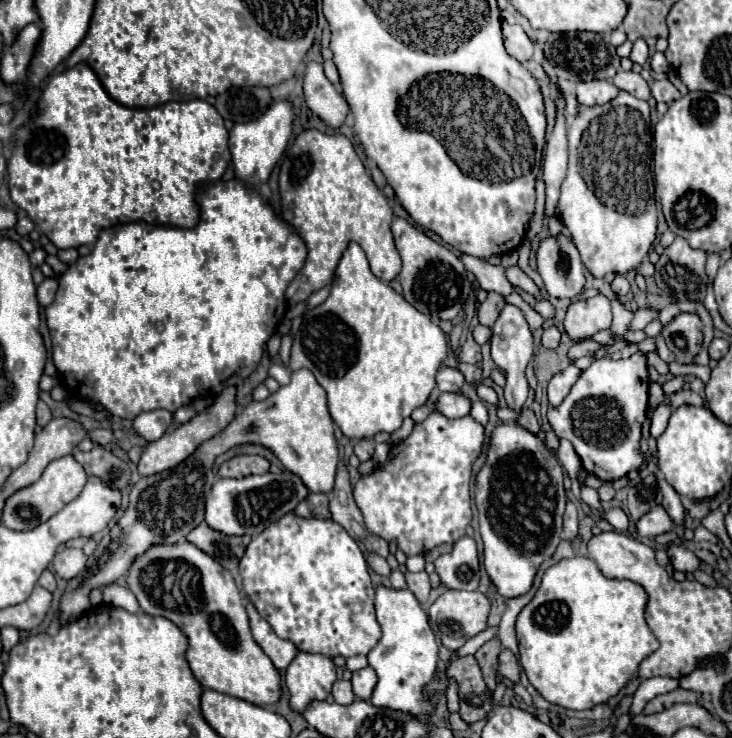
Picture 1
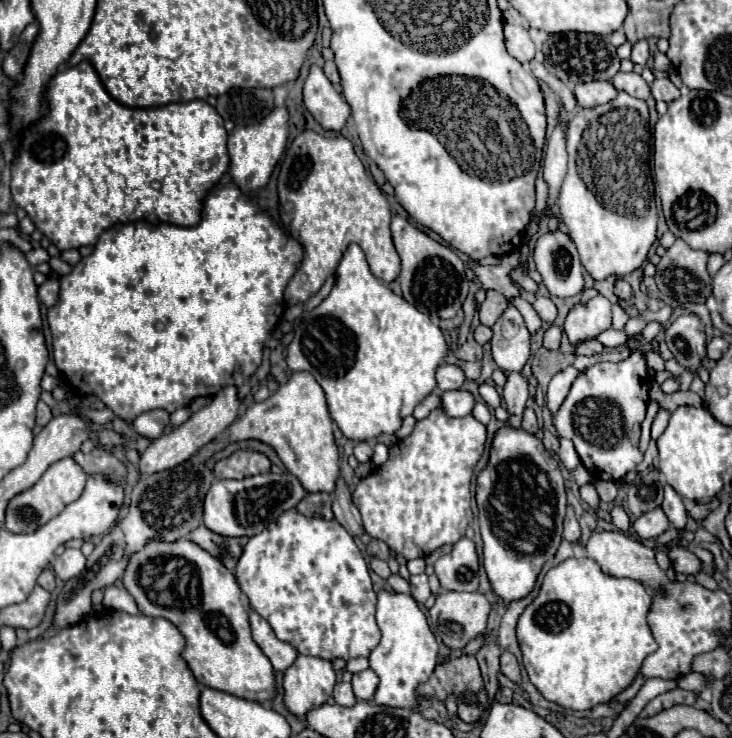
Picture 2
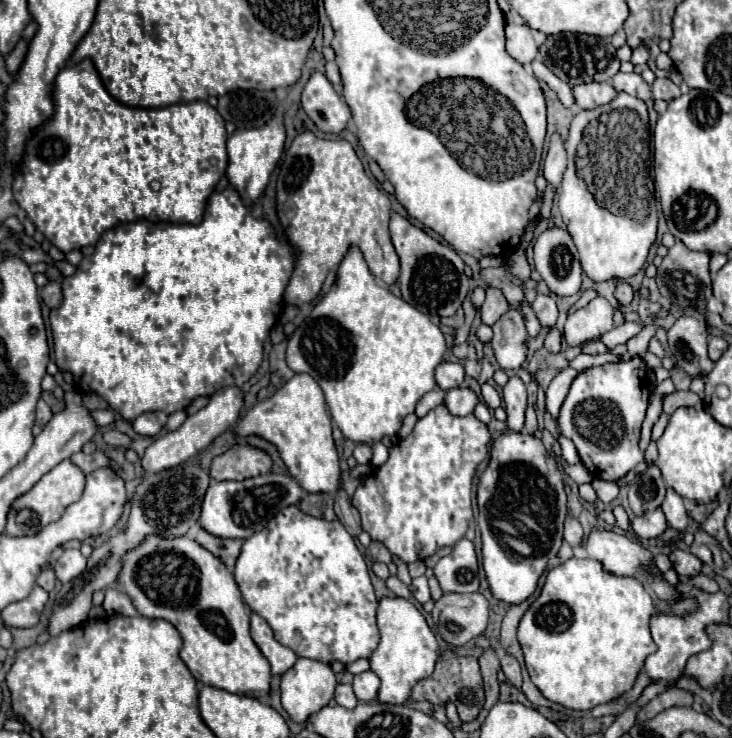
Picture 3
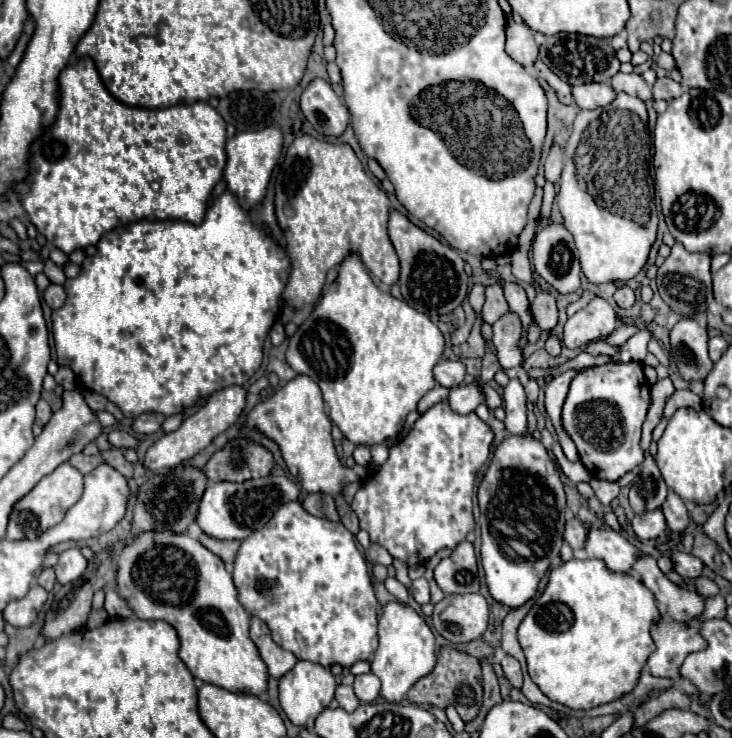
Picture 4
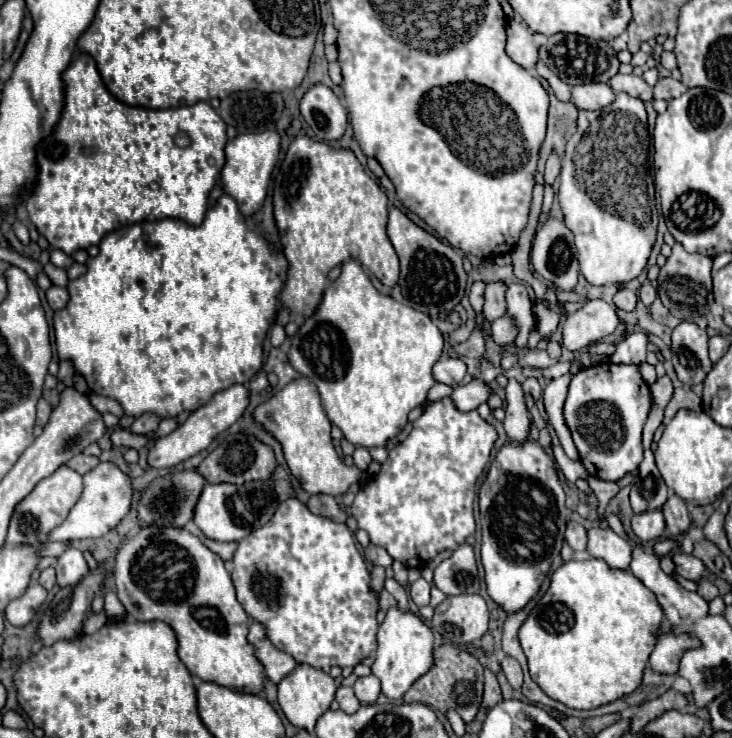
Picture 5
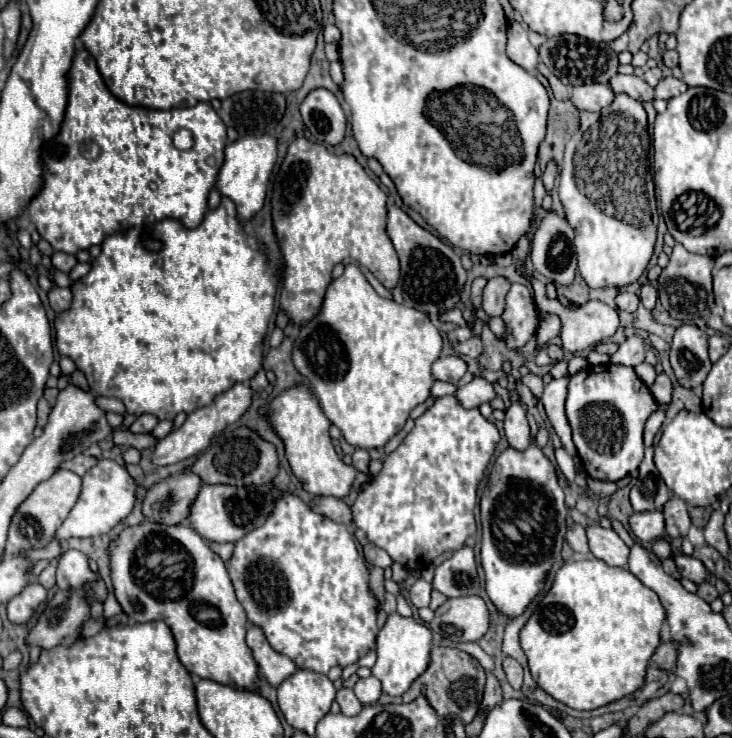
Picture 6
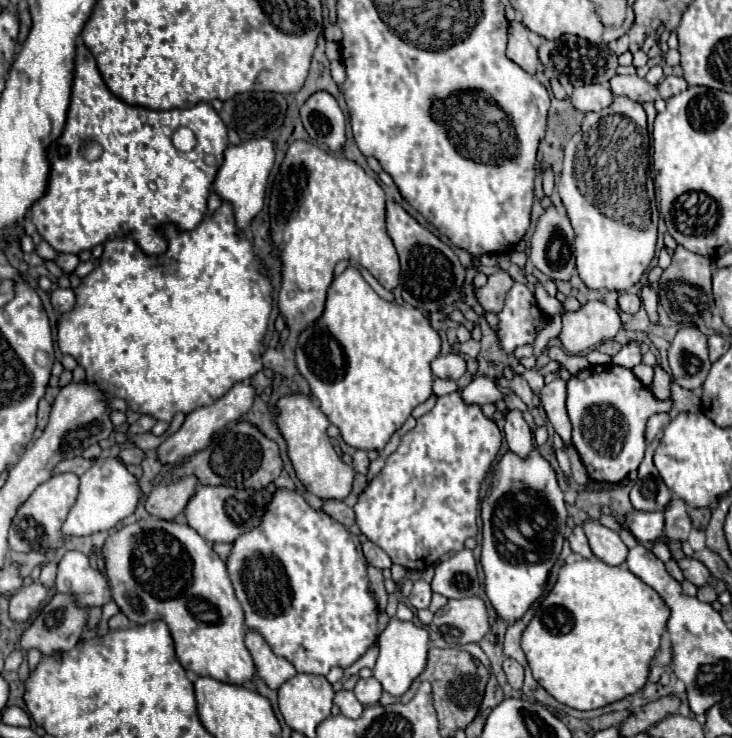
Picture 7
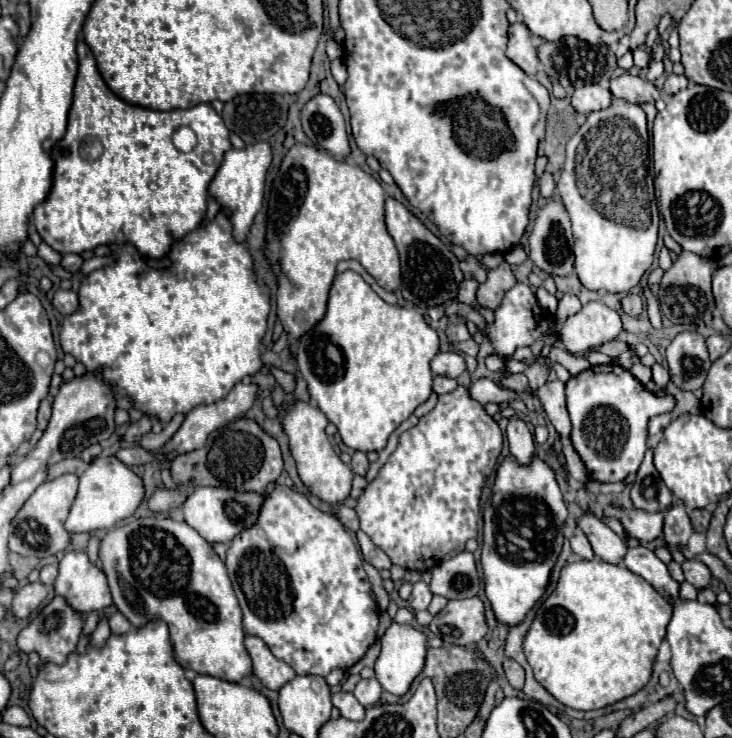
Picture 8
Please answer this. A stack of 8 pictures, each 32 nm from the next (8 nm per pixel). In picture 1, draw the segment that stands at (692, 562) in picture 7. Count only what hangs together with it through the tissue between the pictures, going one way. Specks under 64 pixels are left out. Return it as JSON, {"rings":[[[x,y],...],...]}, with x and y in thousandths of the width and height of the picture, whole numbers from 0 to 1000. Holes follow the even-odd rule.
{"rings":[[[915,737],[910,748],[915,753],[915,764],[921,767],[921,772],[948,775],[956,767],[956,759],[951,756],[951,751],[943,748],[940,743],[934,743],[932,737]]]}

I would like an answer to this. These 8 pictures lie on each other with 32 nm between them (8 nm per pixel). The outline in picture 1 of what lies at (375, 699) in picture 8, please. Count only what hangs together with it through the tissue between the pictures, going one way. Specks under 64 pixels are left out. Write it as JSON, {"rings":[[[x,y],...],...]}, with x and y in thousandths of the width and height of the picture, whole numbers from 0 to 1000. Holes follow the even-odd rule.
{"rings":[[[500,902],[500,905],[495,905],[495,908],[486,908],[486,911],[481,913],[484,943],[492,946],[492,949],[505,949],[514,924],[516,924],[514,911],[511,911],[505,902]]]}

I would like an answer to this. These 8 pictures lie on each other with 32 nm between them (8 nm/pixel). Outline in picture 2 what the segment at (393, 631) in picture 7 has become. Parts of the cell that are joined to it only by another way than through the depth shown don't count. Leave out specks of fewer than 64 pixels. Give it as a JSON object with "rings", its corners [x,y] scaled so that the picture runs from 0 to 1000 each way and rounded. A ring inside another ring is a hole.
{"rings":[[[519,799],[514,816],[514,840],[522,854],[522,867],[503,889],[505,905],[519,919],[511,954],[571,962],[571,930],[590,916],[598,897],[598,873],[585,851],[582,835],[563,805]]]}

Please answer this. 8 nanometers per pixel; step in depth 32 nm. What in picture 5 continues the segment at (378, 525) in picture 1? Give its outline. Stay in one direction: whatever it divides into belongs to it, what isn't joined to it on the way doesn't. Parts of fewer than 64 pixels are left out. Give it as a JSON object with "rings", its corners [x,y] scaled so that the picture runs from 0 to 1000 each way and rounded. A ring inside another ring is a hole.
{"rings":[[[615,539],[587,547],[566,572],[555,596],[533,610],[530,623],[522,629],[508,653],[500,653],[486,669],[478,694],[486,699],[489,715],[503,721],[508,737],[522,740],[538,759],[557,770],[582,767],[582,762],[604,745],[623,745],[650,715],[645,696],[650,650],[669,623],[675,599],[678,583],[658,569],[650,556],[628,558],[620,553]]]}

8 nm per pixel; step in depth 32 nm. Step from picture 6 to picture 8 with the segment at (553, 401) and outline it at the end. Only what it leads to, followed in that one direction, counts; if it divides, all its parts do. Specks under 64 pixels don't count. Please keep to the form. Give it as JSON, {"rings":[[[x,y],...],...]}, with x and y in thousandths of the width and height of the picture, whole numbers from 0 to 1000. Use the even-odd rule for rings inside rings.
{"rings":[[[765,515],[746,518],[738,528],[732,528],[732,537],[738,539],[749,569],[760,577],[760,585],[765,591],[779,591],[781,577],[779,577],[779,566],[776,566],[776,556],[773,556],[770,518],[765,518]]]}

